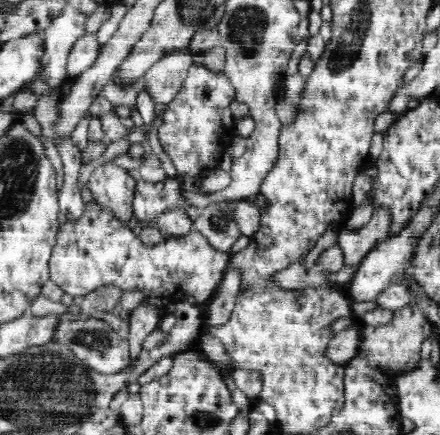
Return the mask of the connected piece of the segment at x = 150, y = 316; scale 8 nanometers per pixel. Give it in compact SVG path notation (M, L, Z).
M140 305L135 310L132 310L128 318L129 322L129 338L130 344L130 360L134 362L142 349L142 342L146 340L146 336L156 328L159 328L159 314L148 306Z

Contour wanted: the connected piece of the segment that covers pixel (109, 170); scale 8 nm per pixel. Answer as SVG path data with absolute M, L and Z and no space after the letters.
M112 163L100 165L94 168L88 185L92 197L100 205L112 209L116 218L129 220L133 216L136 180L128 171Z

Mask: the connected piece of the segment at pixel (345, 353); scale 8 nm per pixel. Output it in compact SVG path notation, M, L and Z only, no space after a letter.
M355 320L350 327L334 335L333 341L327 350L328 356L334 362L346 363L360 354L359 350L366 326L367 324L364 321Z

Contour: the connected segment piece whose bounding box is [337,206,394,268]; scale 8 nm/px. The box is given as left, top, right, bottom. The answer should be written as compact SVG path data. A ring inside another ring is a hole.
M380 206L363 227L341 230L337 243L344 249L346 265L353 265L356 268L378 243L392 236L393 220L392 209Z

